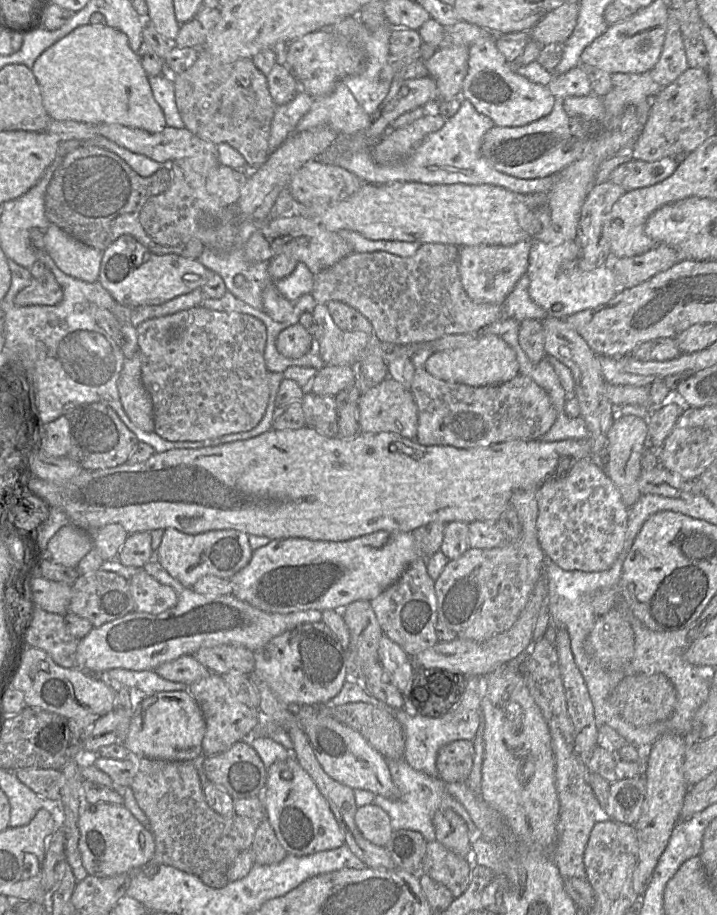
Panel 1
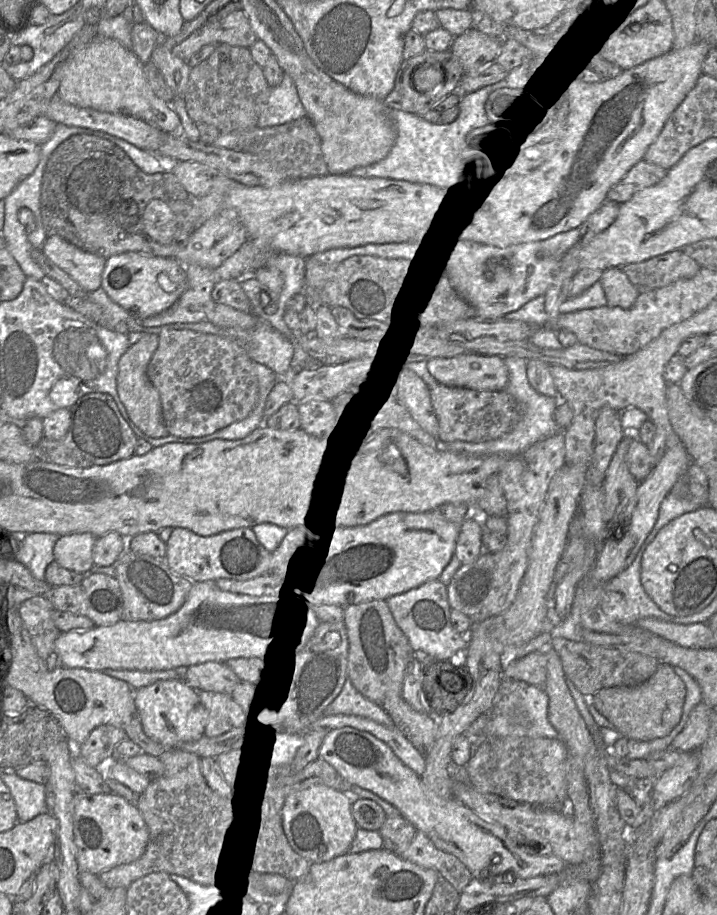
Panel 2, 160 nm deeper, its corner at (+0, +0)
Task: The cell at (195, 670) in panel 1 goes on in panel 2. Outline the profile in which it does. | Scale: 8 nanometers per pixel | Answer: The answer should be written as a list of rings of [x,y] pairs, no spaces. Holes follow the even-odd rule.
[[[207,661],[186,667],[184,681],[195,690],[231,694],[240,679],[225,662]]]

